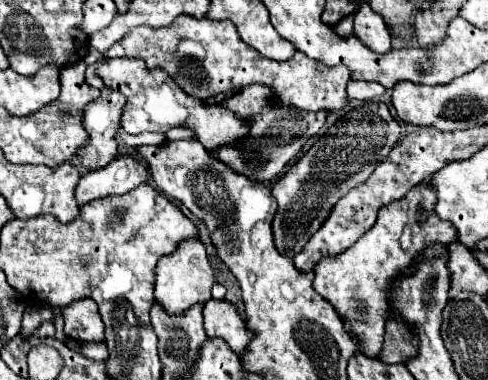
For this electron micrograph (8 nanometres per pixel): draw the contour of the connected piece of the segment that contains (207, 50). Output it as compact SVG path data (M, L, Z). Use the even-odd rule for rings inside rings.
M175 18L171 26L163 26L163 30L147 30L147 26L139 26L129 30L111 50L107 50L107 58L129 56L143 58L147 68L163 68L169 76L191 96L199 100L209 100L217 92L239 90L249 84L267 84L273 88L275 102L281 106L295 106L305 112L319 110L341 110L347 104L345 86L349 82L347 66L325 66L319 60L307 58L303 52L295 52L295 56L287 62L275 62L263 58L257 50L251 50L235 30L233 22L227 20L197 20L197 18Z

